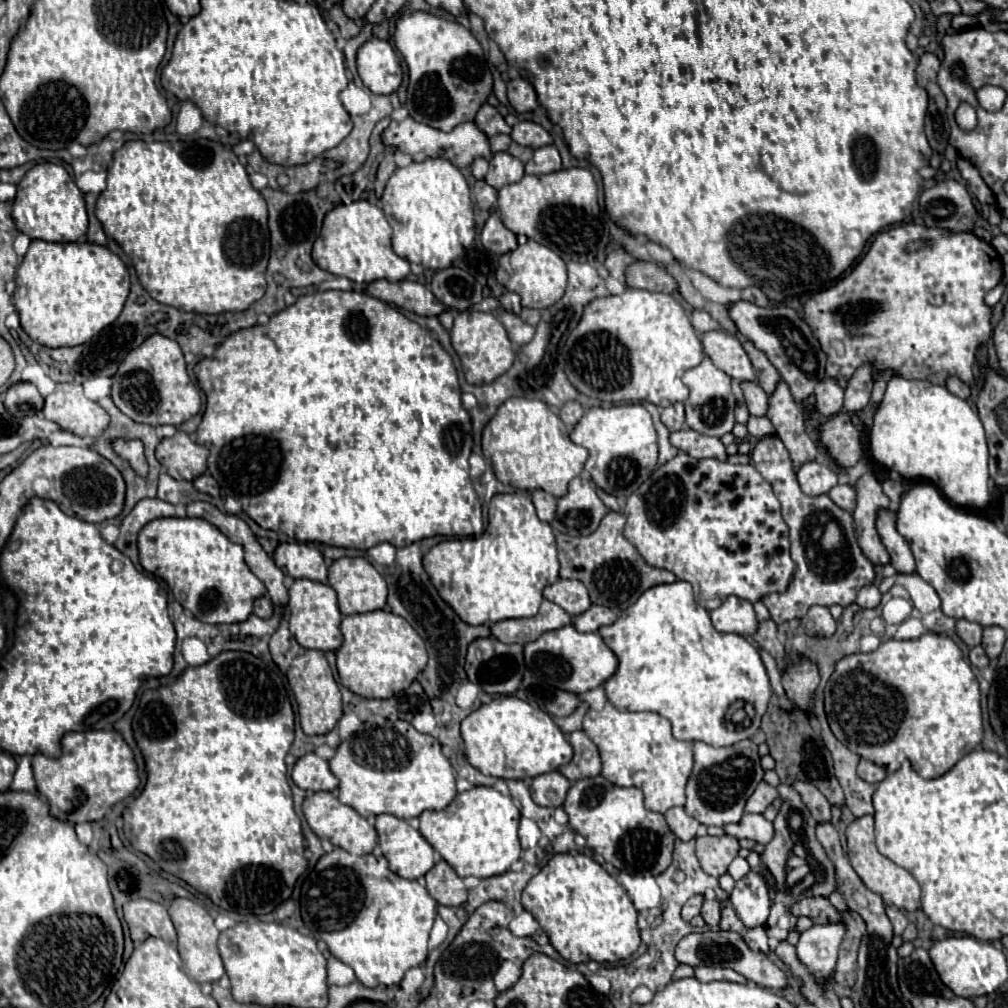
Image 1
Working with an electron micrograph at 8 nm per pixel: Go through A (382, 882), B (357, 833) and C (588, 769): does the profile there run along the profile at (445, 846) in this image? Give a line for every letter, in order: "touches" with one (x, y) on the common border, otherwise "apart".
A: apart
B: apart
C: apart

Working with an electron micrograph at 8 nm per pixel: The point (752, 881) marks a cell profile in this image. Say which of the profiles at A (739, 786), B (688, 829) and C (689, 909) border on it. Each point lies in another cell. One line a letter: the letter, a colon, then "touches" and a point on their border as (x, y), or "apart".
A: apart
B: apart
C: apart

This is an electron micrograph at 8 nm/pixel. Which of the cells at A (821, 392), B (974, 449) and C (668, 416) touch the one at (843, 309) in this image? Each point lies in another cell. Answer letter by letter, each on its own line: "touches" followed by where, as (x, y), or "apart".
A: touches (836, 379)
B: touches (920, 379)
C: apart

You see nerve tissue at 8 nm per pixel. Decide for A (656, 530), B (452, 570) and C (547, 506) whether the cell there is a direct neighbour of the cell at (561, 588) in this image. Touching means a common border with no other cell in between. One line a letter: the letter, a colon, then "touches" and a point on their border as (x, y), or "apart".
A: apart
B: touches (546, 587)
C: apart

